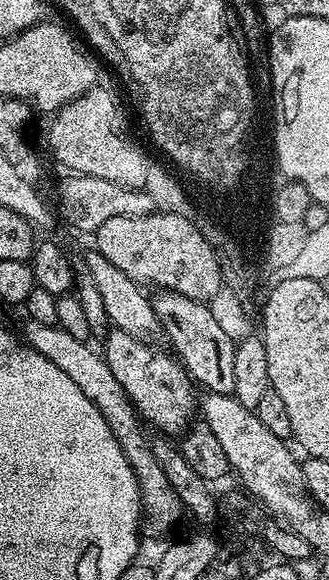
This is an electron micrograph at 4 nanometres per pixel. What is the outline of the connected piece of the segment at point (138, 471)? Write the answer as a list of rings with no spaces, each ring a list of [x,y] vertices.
[[[29,318],[23,322],[20,334],[25,345],[40,352],[45,359],[51,360],[52,364],[59,367],[62,372],[66,372],[76,382],[80,392],[93,400],[96,408],[100,409],[100,414],[107,421],[113,435],[116,436],[125,459],[128,460],[133,474],[138,479],[138,489],[142,498],[143,533],[154,538],[168,533],[177,524],[180,516],[183,517],[182,502],[176,496],[171,484],[168,483],[168,478],[165,476],[164,470],[160,468],[156,456],[152,455],[149,437],[142,430],[143,423],[140,416],[124,392],[124,388],[120,387],[119,380],[108,367],[105,357],[99,351],[97,353],[90,348],[87,341],[77,340],[58,325],[41,325],[39,321],[32,321]]]

